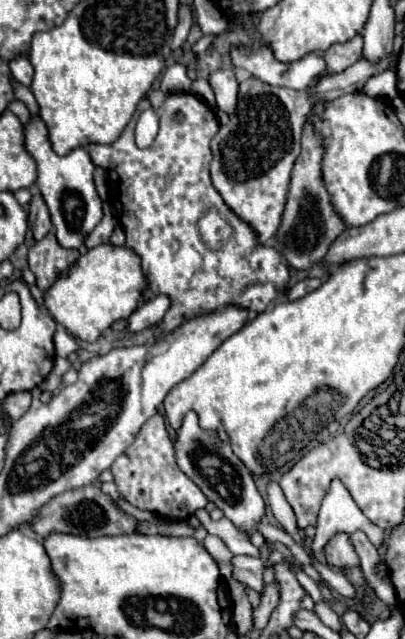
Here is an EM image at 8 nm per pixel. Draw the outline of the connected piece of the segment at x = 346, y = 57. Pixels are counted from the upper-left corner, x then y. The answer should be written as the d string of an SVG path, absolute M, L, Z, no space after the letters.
M354 37L354 39L346 41L346 43L336 43L336 45L332 45L332 47L324 53L324 59L328 61L328 69L326 69L326 73L320 75L318 79L348 69L348 67L354 65L360 57L362 57L362 37Z

